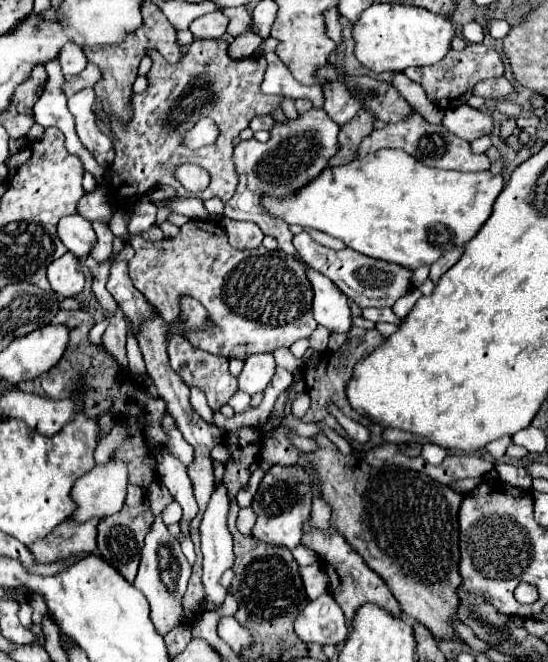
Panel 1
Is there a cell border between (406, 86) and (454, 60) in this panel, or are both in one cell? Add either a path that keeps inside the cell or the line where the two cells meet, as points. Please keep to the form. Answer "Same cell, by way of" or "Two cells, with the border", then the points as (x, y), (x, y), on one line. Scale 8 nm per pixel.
Two cells, with the border (403, 72), (411, 81), (419, 84), (424, 89), (427, 99), (436, 108), (444, 110)

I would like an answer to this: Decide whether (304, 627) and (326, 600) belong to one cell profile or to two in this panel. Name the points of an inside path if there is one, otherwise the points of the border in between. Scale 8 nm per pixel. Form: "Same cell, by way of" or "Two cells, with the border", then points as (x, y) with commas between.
Same cell, by way of (317, 606)

